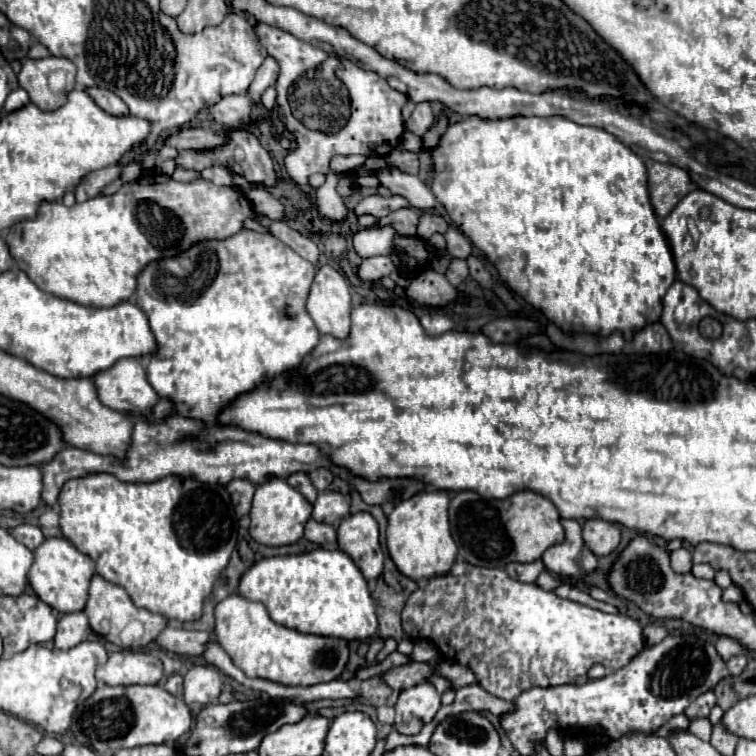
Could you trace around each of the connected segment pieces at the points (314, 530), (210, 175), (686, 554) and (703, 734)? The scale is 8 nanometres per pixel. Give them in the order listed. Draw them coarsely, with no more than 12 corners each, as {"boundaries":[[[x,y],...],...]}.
{"boundaries":[[[314,519],[304,525],[304,537],[326,545],[336,541],[336,531]],[[208,167],[200,173],[216,185],[228,185],[224,167]],[[688,549],[672,551],[672,569],[688,573],[692,553]],[[708,717],[694,719],[690,733],[702,741],[710,739],[712,723]]]}

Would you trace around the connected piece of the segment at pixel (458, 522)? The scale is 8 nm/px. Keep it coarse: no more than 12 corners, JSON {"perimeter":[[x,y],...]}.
{"perimeter":[[460,491],[450,531],[466,563],[536,561],[564,539],[534,491]]}

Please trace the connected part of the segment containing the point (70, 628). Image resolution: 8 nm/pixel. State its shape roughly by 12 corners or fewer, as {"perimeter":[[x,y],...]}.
{"perimeter":[[84,611],[58,621],[56,649],[70,649],[90,633]]}

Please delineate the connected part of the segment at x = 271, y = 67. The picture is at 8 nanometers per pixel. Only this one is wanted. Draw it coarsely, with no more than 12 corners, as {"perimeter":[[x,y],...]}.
{"perimeter":[[272,57],[260,65],[250,89],[250,101],[260,103],[262,93],[278,79]]}

